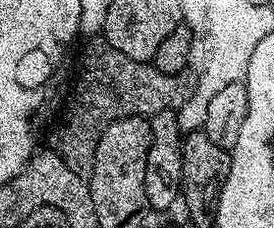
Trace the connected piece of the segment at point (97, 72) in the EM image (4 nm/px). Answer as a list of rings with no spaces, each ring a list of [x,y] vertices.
[[[101,36],[86,42],[89,43],[81,54],[81,71],[78,74],[76,71],[71,93],[60,111],[61,119],[60,114],[56,119],[57,139],[51,143],[51,149],[61,157],[63,164],[67,164],[67,168],[71,168],[71,172],[88,180],[93,171],[95,148],[111,123],[136,114],[152,116],[164,110],[176,111],[193,94],[197,76],[192,72],[159,72],[150,63],[123,56],[123,52],[111,48],[111,44]]]

